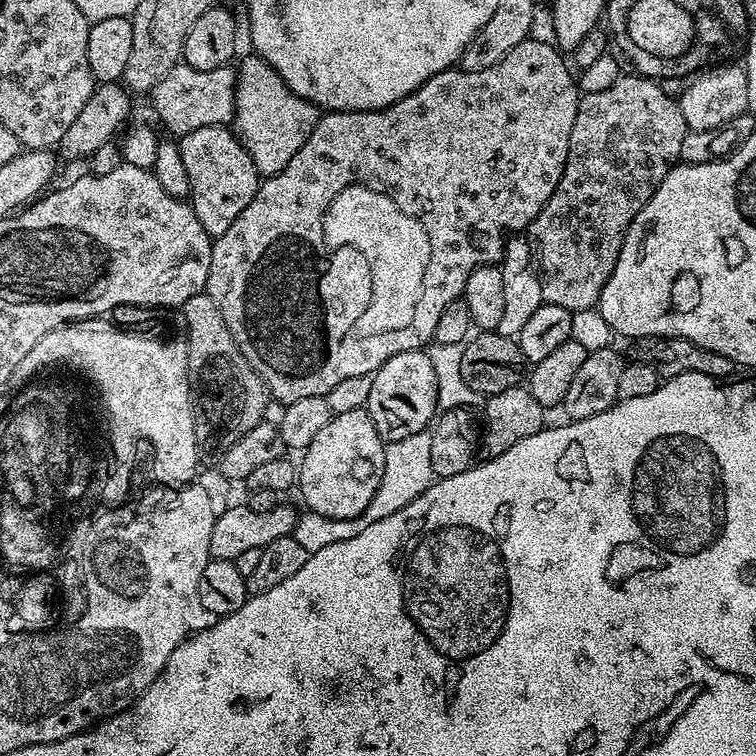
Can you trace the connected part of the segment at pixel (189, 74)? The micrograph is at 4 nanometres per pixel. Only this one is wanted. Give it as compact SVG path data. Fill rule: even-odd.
M183 62L175 64L166 78L152 88L150 99L157 118L168 131L165 133L176 138L202 130L202 126L231 125L236 114L236 68L194 70L194 66Z

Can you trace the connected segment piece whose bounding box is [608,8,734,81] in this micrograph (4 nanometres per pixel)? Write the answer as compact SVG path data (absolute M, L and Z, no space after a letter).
M697 8L694 12L696 22L696 36L692 39L692 45L681 54L678 58L658 58L658 54L649 54L648 51L642 50L642 46L634 43L634 38L630 38L628 33L627 19L620 18L614 20L608 25L610 31L610 40L613 45L620 47L619 55L625 61L629 60L633 64L635 71L639 75L655 78L657 81L668 78L678 78L679 76L697 73L703 69L711 68L713 64L723 64L729 59L732 52L733 37L724 25L724 21L708 8Z

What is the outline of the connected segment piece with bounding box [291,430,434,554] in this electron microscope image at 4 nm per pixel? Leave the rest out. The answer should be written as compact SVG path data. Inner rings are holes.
M425 430L418 434L410 434L410 438L391 441L384 450L384 465L382 466L382 482L366 510L354 518L326 518L326 514L309 512L299 513L296 528L292 535L302 545L302 550L309 554L322 550L326 546L334 546L334 542L346 542L356 537L370 522L379 522L382 518L390 518L390 514L398 514L402 506L410 506L414 498L418 498L434 482L430 466L431 431Z

